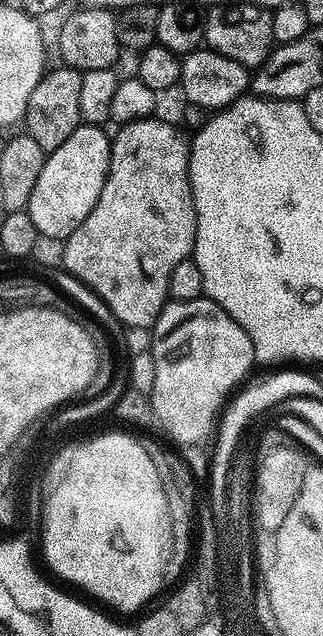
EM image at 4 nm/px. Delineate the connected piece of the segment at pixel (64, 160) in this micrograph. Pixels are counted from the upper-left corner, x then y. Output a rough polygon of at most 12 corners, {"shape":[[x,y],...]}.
{"shape":[[80,124],[49,151],[28,213],[65,240],[96,208],[111,135]]}

